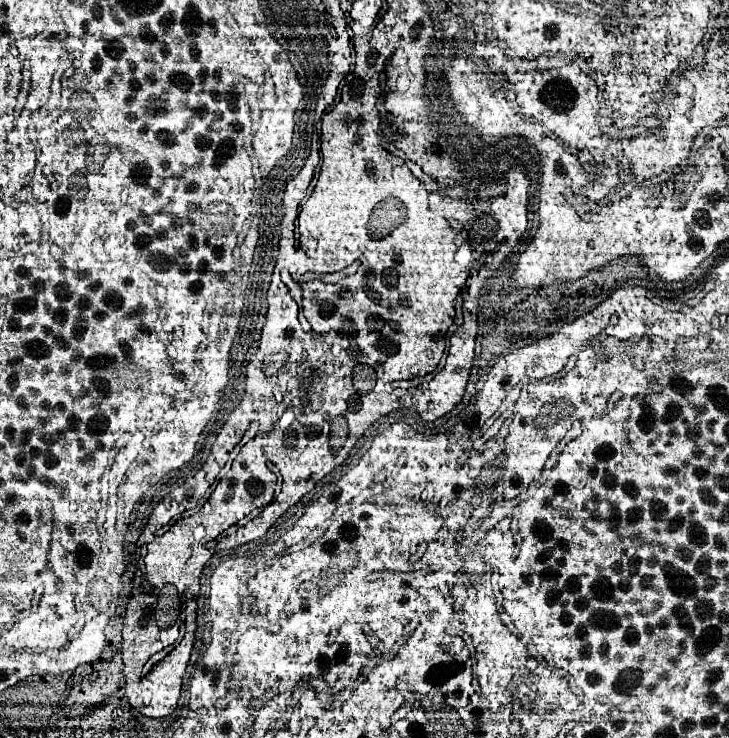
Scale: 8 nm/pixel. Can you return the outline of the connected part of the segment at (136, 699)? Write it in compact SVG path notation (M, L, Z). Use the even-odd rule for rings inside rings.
M187 632L185 638L179 642L179 646L175 646L169 652L169 656L163 662L159 662L159 666L155 666L147 676L127 680L125 696L135 710L139 710L143 716L149 716L149 718L165 718L165 716L173 714L173 710L177 708L177 700L179 700L179 692L181 692L181 680L183 680L181 664L183 664L183 660L189 662L193 642L195 642L195 634Z

